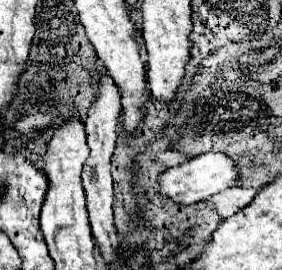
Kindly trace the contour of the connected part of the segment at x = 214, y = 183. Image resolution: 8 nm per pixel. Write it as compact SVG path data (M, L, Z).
M204 153L204 155L196 155L188 161L184 161L182 165L170 167L166 169L158 183L160 183L160 195L172 199L178 205L192 205L198 201L206 201L208 197L216 195L222 189L232 187L236 181L236 171L234 171L234 163L230 163L230 159L226 159L226 155L222 153Z

